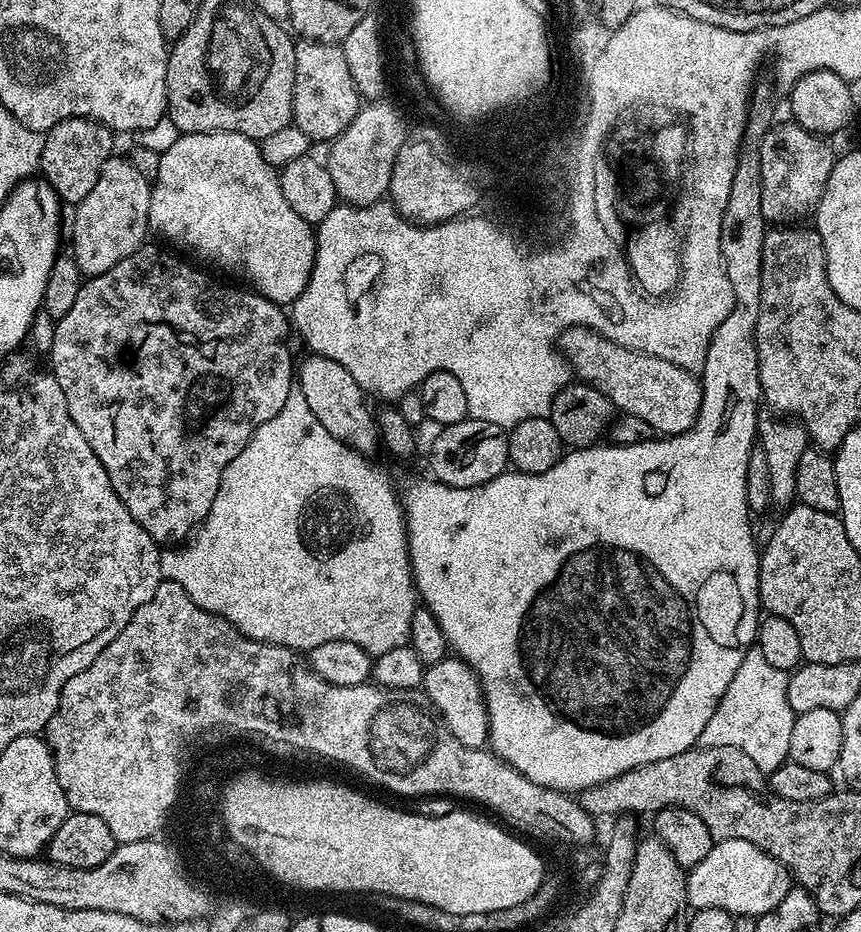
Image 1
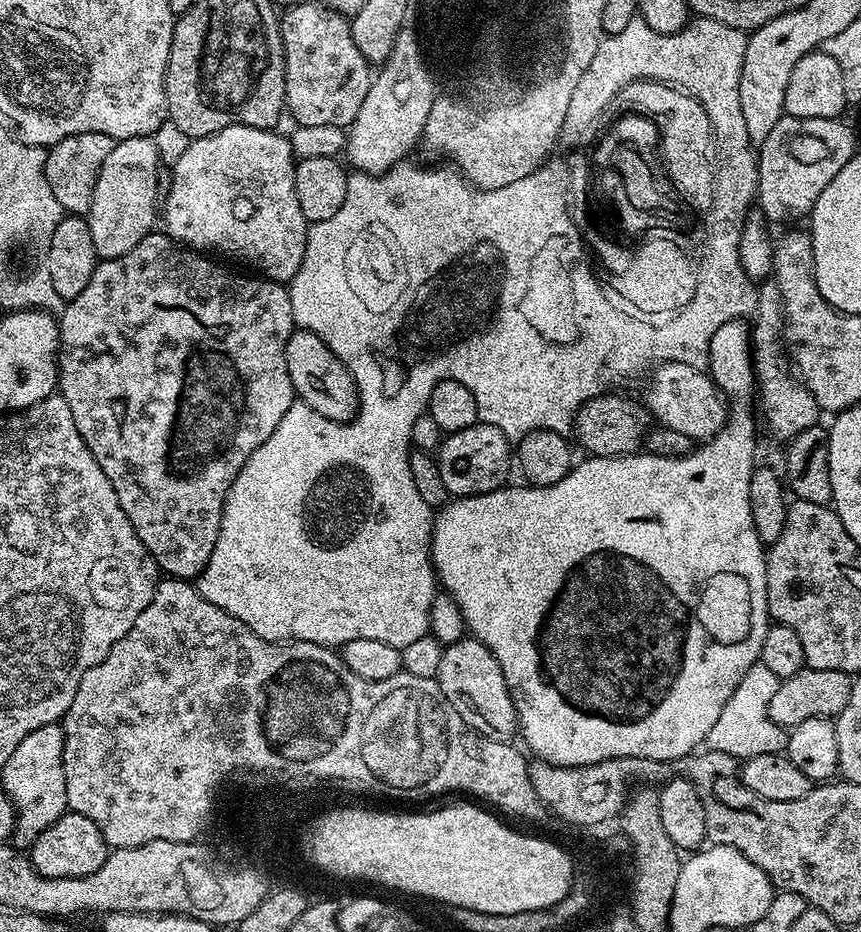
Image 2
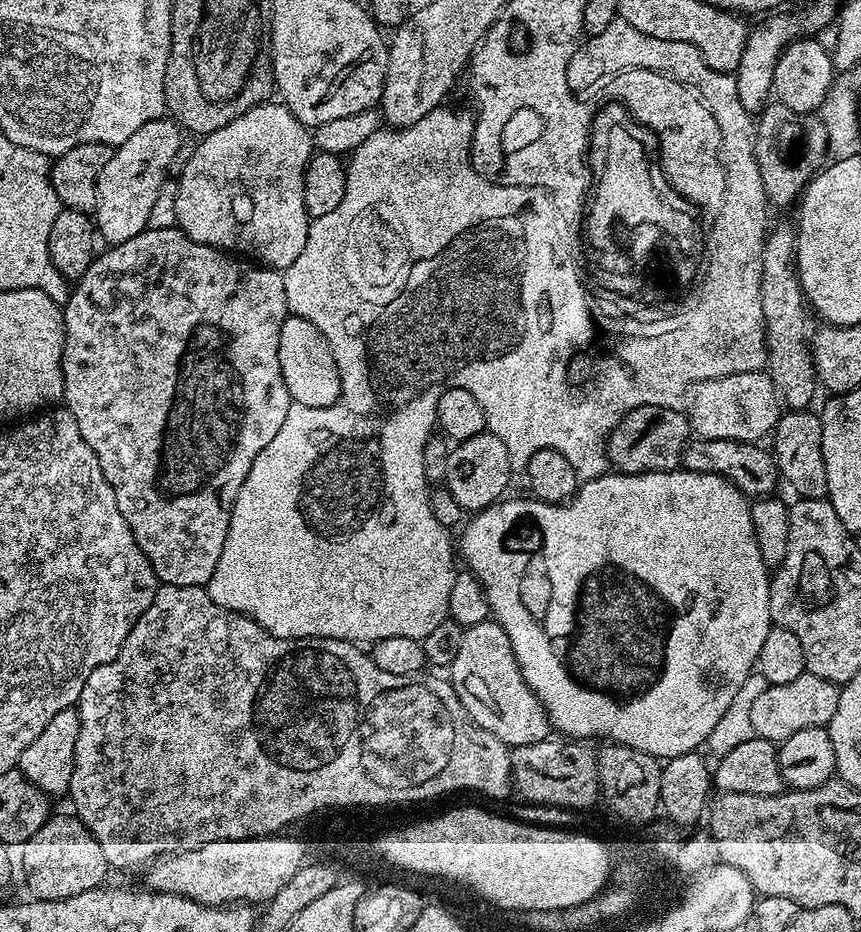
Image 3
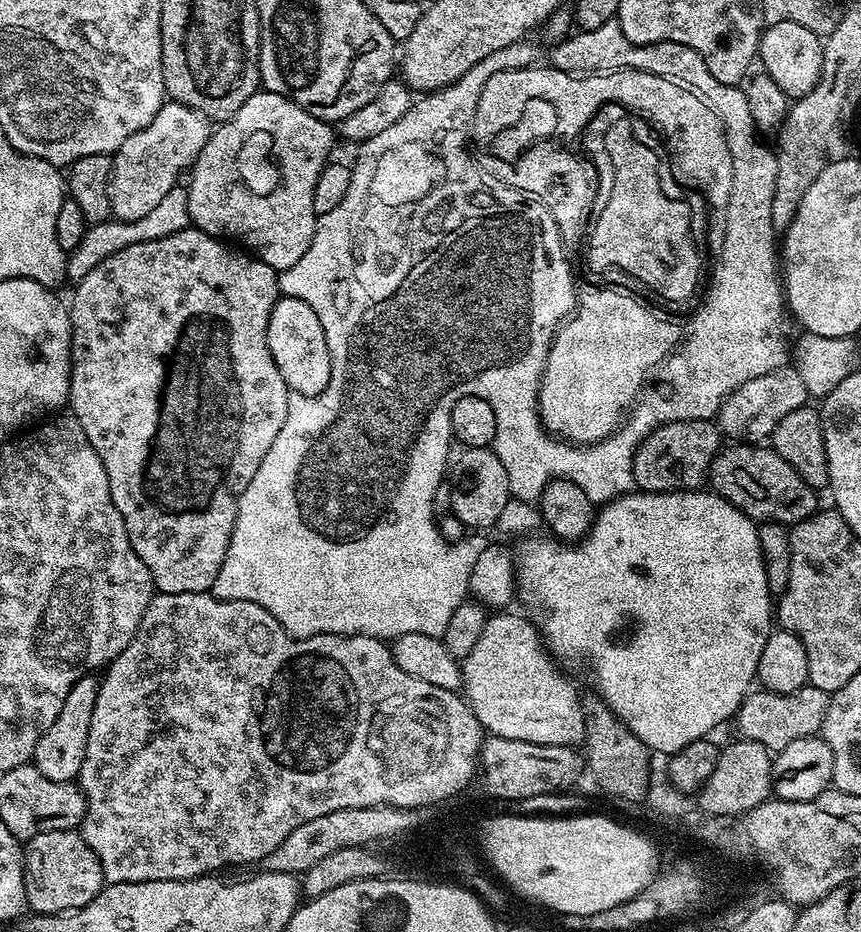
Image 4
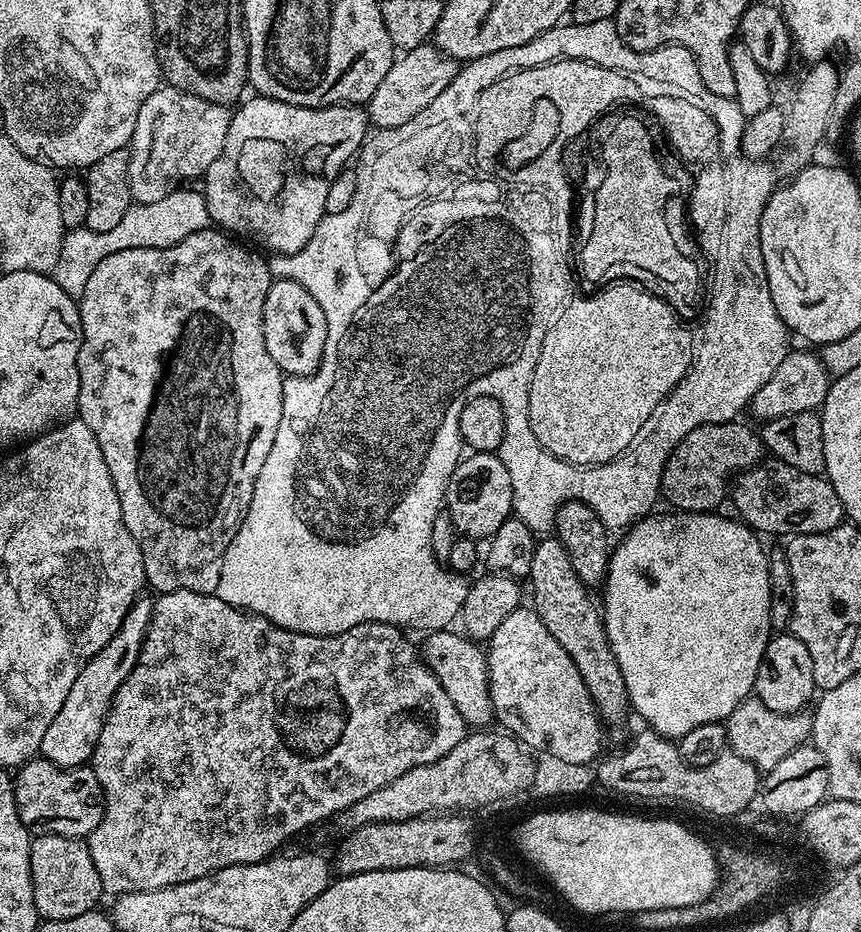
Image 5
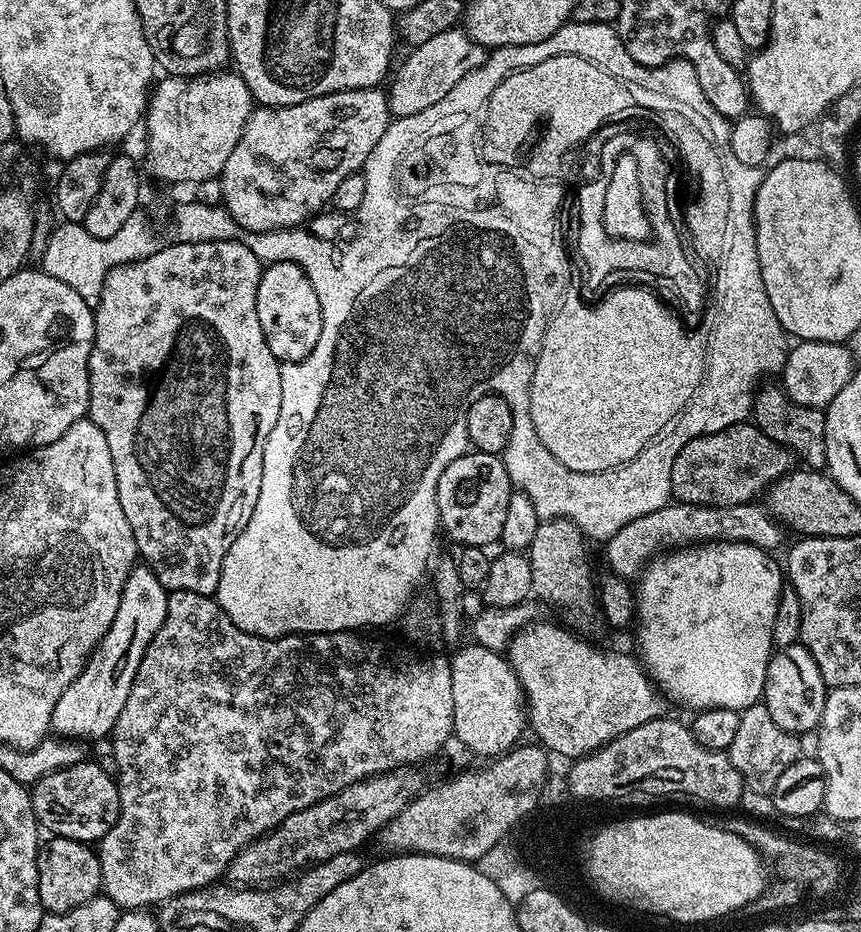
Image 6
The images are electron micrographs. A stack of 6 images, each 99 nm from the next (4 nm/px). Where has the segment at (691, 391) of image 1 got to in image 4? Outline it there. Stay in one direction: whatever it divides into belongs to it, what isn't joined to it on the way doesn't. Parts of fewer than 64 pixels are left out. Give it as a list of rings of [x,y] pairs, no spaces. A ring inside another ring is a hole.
[[[795,366],[776,368],[770,374],[762,374],[758,378],[750,378],[750,382],[742,382],[738,390],[724,399],[718,413],[718,427],[732,442],[764,442],[771,437],[778,422],[782,422],[782,418],[790,414],[790,410],[805,407],[809,400],[806,385]]]

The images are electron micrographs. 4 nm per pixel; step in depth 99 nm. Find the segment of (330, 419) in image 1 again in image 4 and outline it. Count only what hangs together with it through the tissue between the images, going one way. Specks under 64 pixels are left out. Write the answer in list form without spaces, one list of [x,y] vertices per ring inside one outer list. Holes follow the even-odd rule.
[[[281,295],[270,314],[268,345],[289,393],[317,396],[322,394],[322,390],[328,389],[332,349],[326,346],[326,334],[318,314],[314,314],[306,302],[296,296]]]

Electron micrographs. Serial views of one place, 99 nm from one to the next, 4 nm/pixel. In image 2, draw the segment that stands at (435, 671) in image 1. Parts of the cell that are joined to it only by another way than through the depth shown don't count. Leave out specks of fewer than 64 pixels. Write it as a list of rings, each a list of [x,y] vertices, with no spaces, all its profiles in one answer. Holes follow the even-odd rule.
[[[465,638],[447,645],[435,680],[440,683],[442,694],[446,694],[454,710],[462,714],[462,722],[466,722],[466,726],[470,726],[478,735],[505,742],[511,741],[512,735],[517,735],[516,707],[506,686],[502,666],[498,666],[498,658],[494,658],[492,651],[482,641]]]

